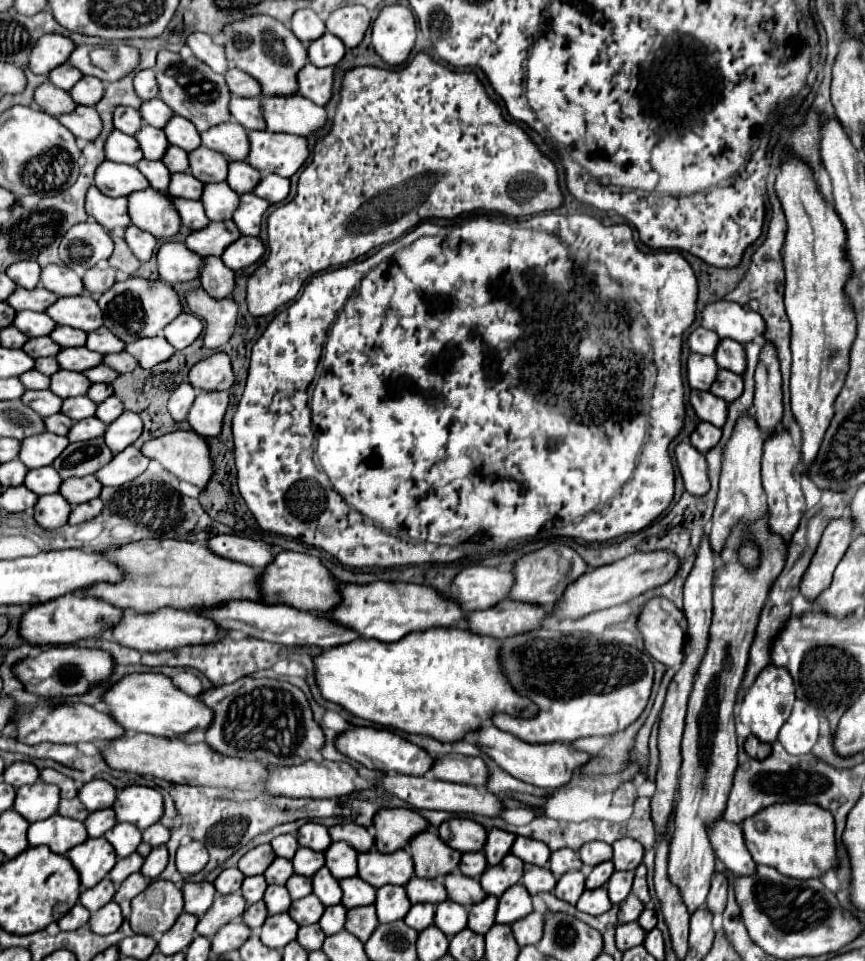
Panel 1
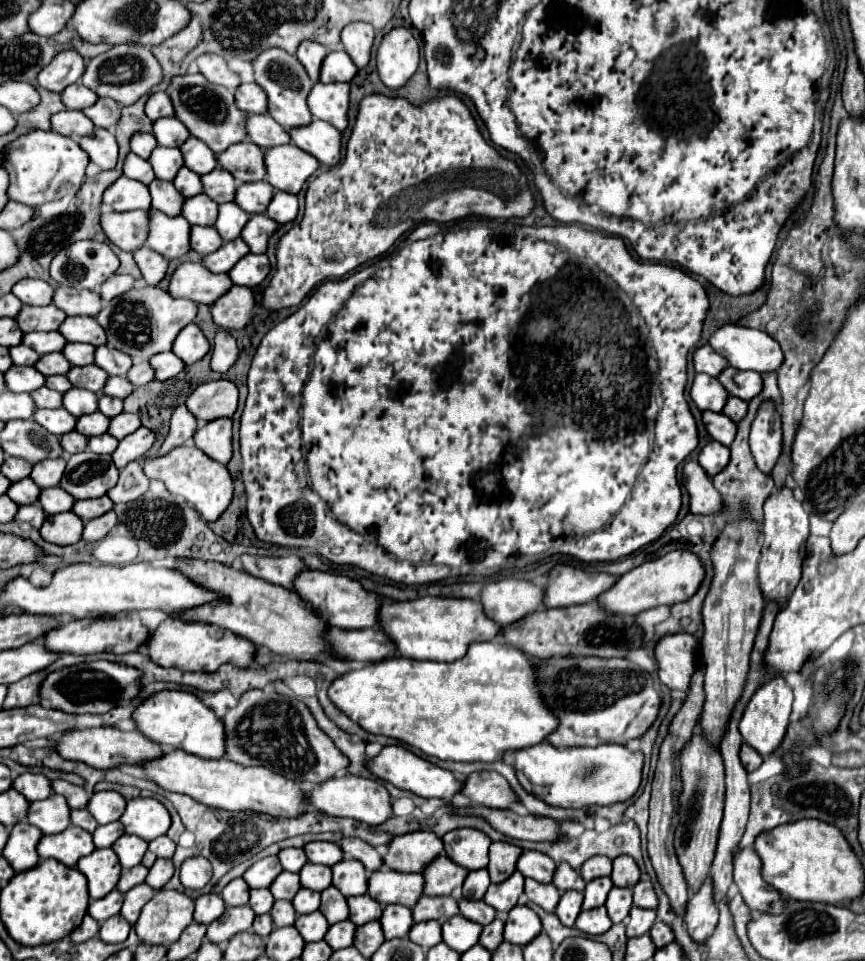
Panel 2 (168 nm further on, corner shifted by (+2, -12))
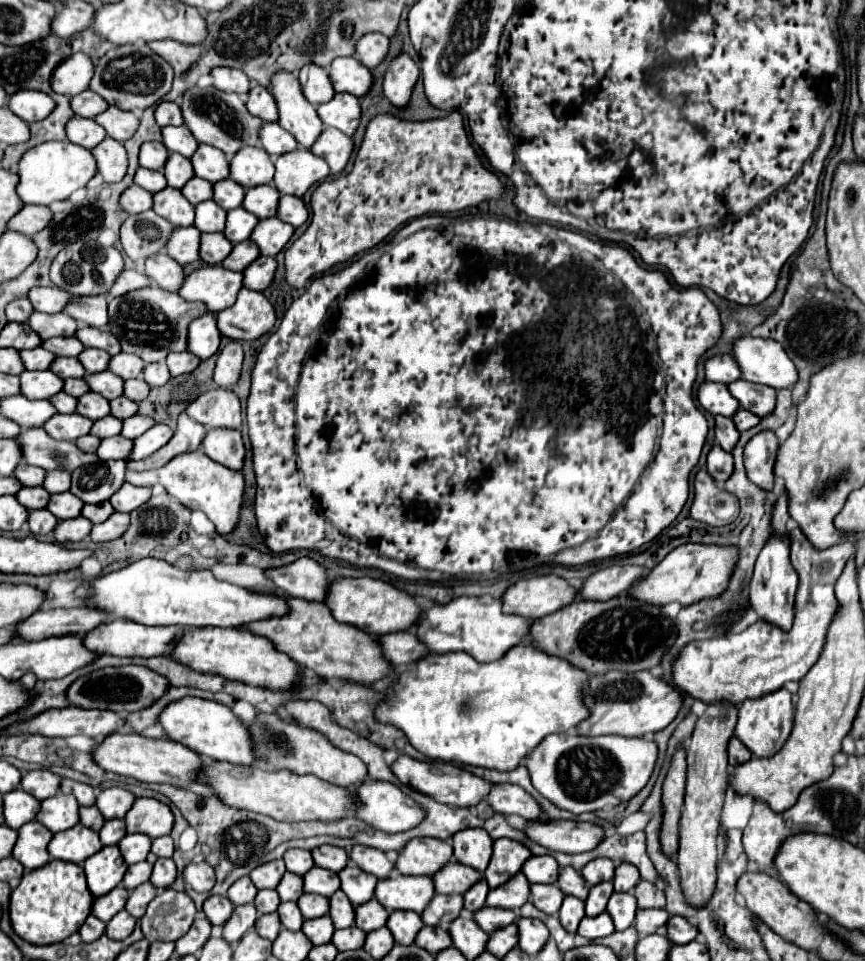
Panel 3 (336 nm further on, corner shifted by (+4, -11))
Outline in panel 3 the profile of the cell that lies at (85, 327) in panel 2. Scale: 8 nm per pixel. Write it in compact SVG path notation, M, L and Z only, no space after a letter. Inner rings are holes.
M80 325L78 333L76 333L76 339L80 339L84 347L104 349L110 355L116 355L120 351L118 339L106 329L94 329L94 327L88 327L88 325Z

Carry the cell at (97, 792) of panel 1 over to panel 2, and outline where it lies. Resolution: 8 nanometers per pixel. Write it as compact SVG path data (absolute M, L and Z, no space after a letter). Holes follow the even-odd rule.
M114 790L96 792L88 802L88 810L98 820L98 824L110 824L120 820L124 808L126 808L126 798Z

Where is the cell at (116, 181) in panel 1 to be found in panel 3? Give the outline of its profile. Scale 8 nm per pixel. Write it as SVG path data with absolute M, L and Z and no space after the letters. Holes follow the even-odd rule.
M130 185L120 197L120 207L130 215L148 211L152 207L152 193L146 193L146 189L138 185Z

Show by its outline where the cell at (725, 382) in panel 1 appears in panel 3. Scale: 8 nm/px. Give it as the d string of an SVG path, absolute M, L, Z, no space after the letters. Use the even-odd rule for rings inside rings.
M738 409L738 413L734 413L732 421L736 423L736 427L738 427L740 431L746 431L746 429L758 425L760 417L754 417L754 413L746 413L746 409Z

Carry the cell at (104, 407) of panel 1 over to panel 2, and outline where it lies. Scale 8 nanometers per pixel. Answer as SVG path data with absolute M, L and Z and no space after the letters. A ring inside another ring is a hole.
M124 412L124 414L118 414L116 418L112 418L108 432L112 432L114 438L122 440L122 438L134 434L140 426L142 426L142 420L140 420L138 414L128 414L128 412Z

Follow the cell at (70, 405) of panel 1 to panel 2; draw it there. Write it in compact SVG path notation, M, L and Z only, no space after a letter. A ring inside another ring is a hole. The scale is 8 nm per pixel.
M96 412L96 414L90 414L90 416L78 418L76 430L90 438L90 436L100 436L100 434L108 432L108 426L110 426L110 418L104 416L102 412Z

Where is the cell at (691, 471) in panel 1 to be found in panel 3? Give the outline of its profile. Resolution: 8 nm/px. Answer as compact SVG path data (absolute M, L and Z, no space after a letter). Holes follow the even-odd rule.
M698 471L694 477L694 503L690 509L690 515L696 521L708 523L712 527L722 527L732 523L738 517L738 501L732 493L724 493L716 481L706 473L706 471ZM726 505L726 519L720 519L718 515L722 515L722 507Z

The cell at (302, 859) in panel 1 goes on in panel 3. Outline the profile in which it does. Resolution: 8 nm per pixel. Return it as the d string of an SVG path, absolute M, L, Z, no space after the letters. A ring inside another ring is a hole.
M314 867L302 879L304 879L304 891L306 893L316 893L316 895L330 897L334 891L340 889L338 875L334 871L328 871L328 869Z

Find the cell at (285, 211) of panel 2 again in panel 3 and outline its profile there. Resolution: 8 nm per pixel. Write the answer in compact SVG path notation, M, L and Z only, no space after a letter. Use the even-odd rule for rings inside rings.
M282 195L278 203L278 219L300 227L308 219L308 209L300 197L294 195Z

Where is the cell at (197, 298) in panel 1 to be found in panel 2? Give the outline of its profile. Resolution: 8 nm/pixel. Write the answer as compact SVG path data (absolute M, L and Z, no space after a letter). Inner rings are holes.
M220 330L214 338L214 350L212 350L212 370L218 374L226 374L238 360L238 344L236 340Z

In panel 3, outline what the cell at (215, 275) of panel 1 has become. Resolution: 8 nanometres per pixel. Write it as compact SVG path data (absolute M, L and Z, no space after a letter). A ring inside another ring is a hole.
M242 287L234 305L216 315L222 335L236 341L250 341L272 329L276 313L270 301L260 293Z

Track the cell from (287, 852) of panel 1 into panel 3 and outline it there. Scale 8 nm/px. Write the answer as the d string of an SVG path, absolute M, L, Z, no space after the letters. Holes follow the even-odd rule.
M288 849L284 853L284 863L286 863L286 869L296 875L304 875L314 867L310 851L304 851L304 849Z

